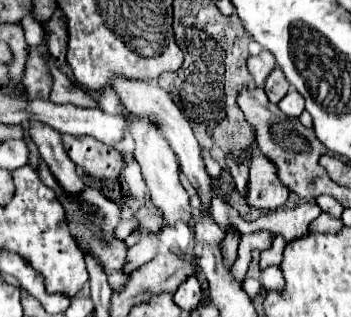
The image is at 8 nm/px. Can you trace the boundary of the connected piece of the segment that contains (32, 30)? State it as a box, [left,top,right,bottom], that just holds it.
[20,16,44,46]

